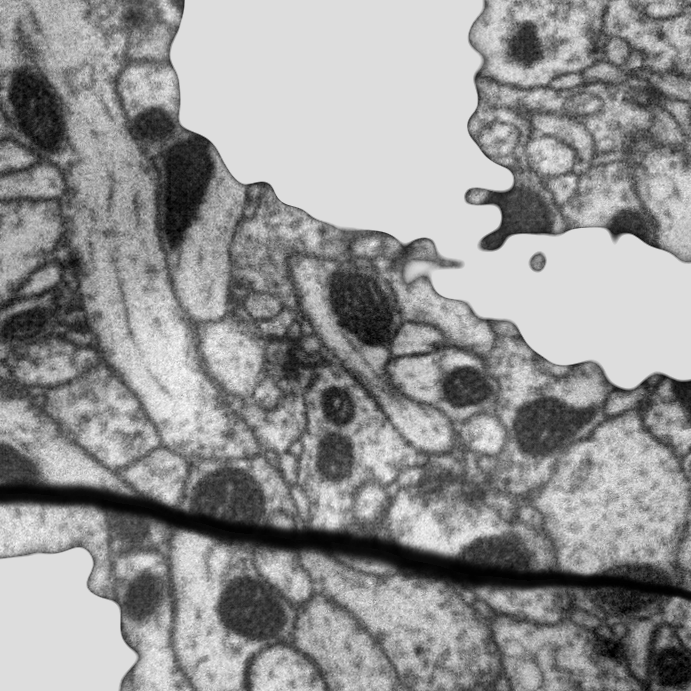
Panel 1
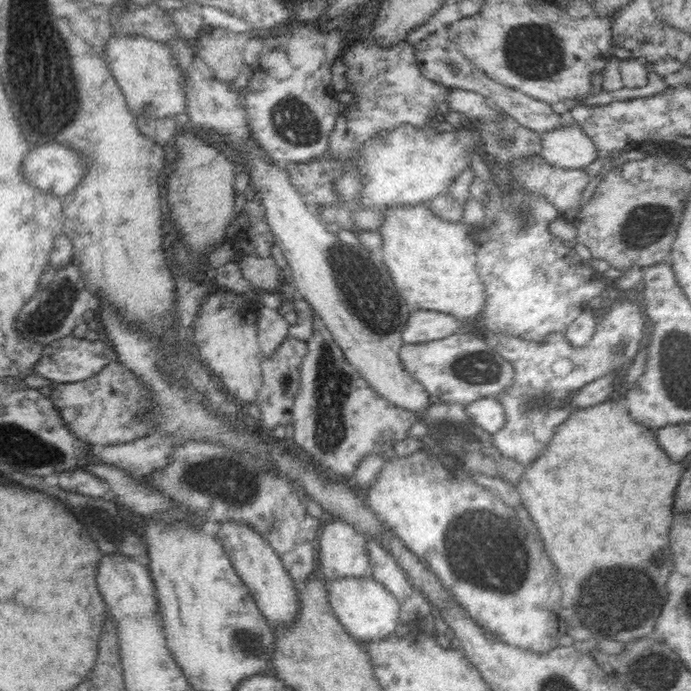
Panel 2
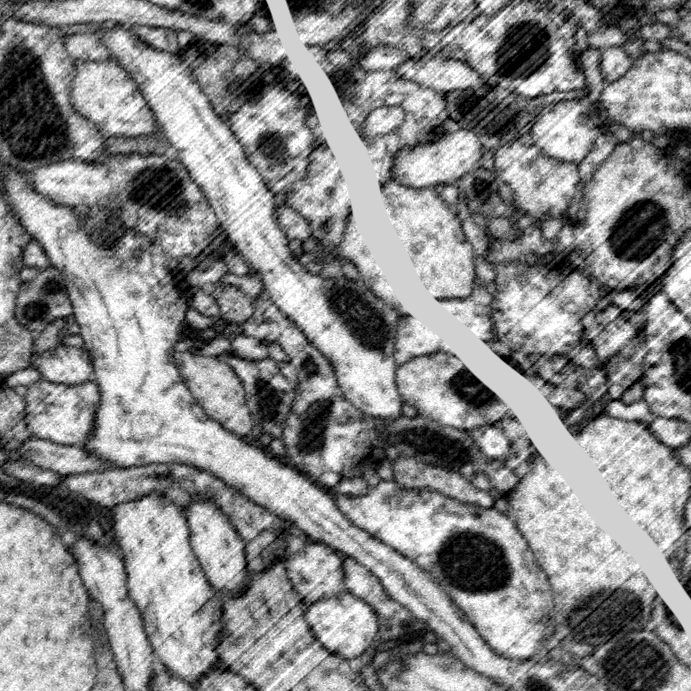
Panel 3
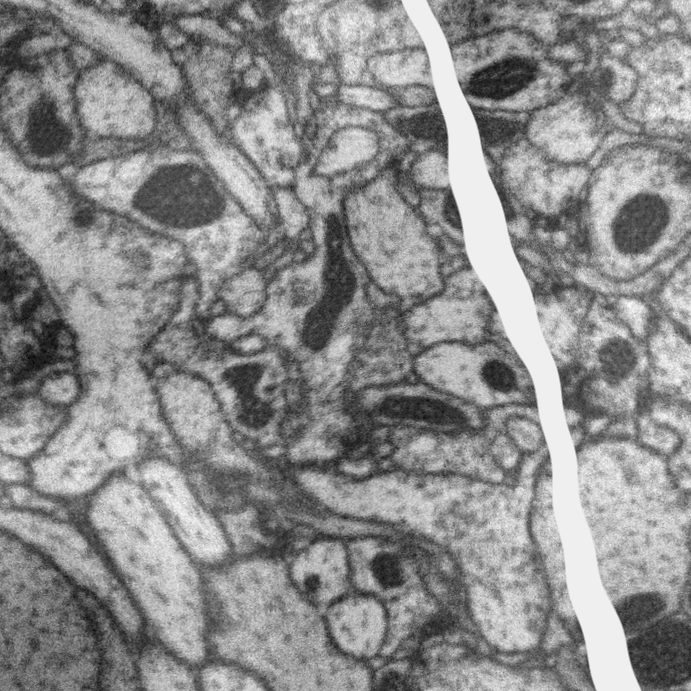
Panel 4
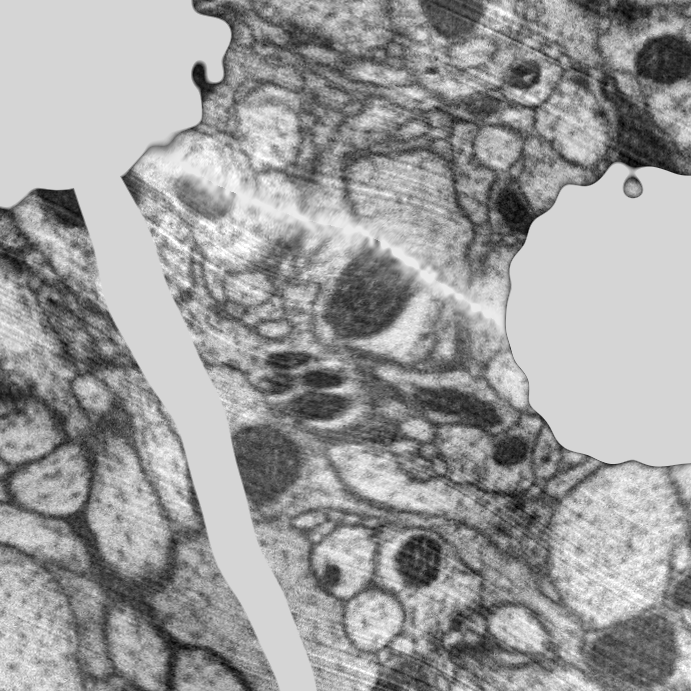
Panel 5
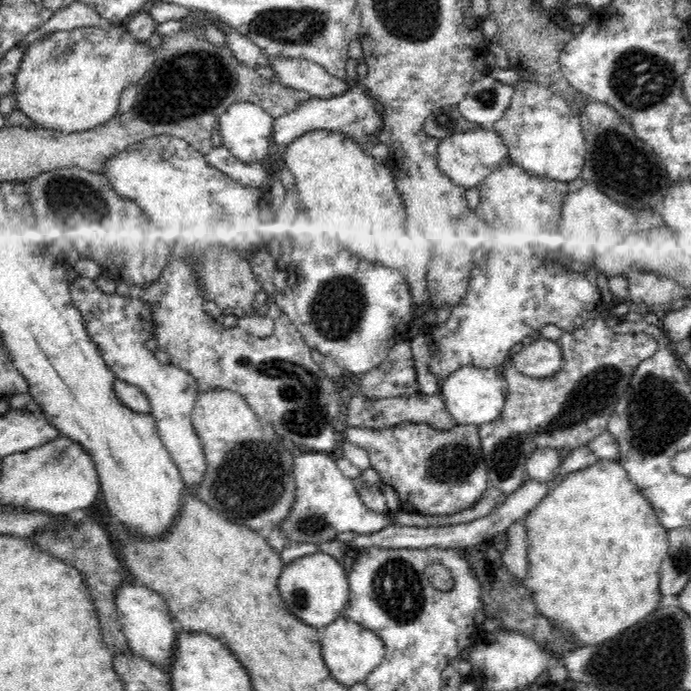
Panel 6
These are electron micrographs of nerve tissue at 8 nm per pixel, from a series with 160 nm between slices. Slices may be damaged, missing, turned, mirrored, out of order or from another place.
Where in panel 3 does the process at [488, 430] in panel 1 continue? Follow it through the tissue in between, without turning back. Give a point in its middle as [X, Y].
[491, 440]

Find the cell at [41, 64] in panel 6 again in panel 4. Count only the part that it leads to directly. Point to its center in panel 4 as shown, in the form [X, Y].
[110, 104]

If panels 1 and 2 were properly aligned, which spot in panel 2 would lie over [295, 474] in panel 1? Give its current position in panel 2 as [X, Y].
[299, 449]

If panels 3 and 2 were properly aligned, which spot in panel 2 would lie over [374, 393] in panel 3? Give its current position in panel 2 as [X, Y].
[386, 374]

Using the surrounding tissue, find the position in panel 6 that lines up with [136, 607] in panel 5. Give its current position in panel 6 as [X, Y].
[161, 600]

